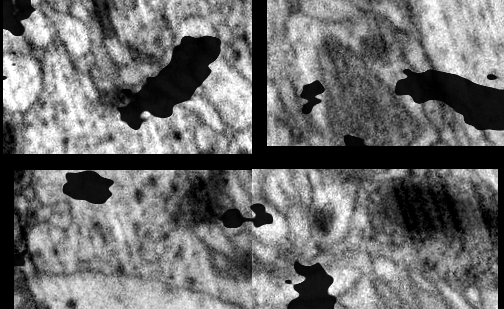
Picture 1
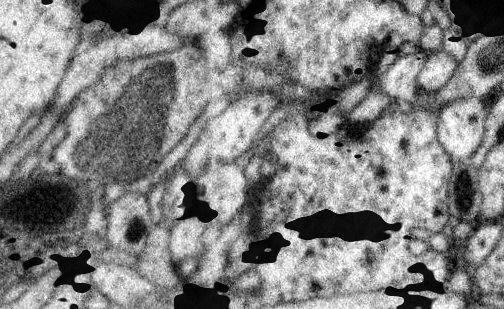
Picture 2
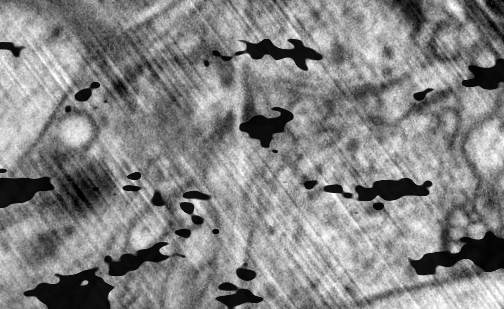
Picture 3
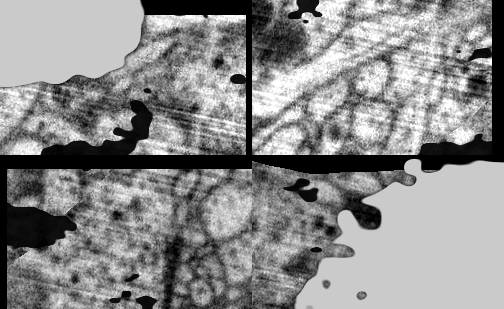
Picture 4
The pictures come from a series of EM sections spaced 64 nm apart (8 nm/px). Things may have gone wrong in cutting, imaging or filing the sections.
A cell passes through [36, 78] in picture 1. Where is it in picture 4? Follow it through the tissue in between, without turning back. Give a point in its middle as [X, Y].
[228, 211]

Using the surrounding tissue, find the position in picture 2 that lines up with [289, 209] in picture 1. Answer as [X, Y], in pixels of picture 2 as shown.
[170, 216]

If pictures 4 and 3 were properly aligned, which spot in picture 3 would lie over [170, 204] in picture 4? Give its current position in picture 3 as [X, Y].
[435, 153]

